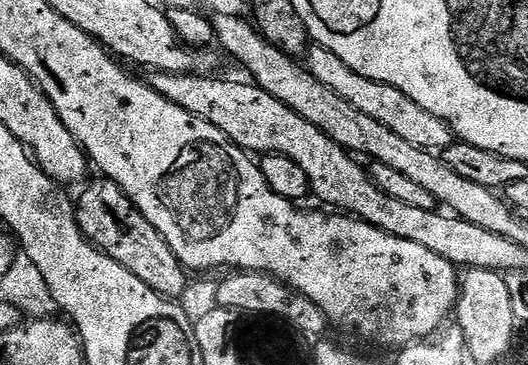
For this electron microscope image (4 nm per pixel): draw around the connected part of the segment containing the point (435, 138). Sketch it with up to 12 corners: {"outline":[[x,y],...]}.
{"outline":[[314,44],[309,73],[407,143],[444,151],[453,130],[387,83]]}

